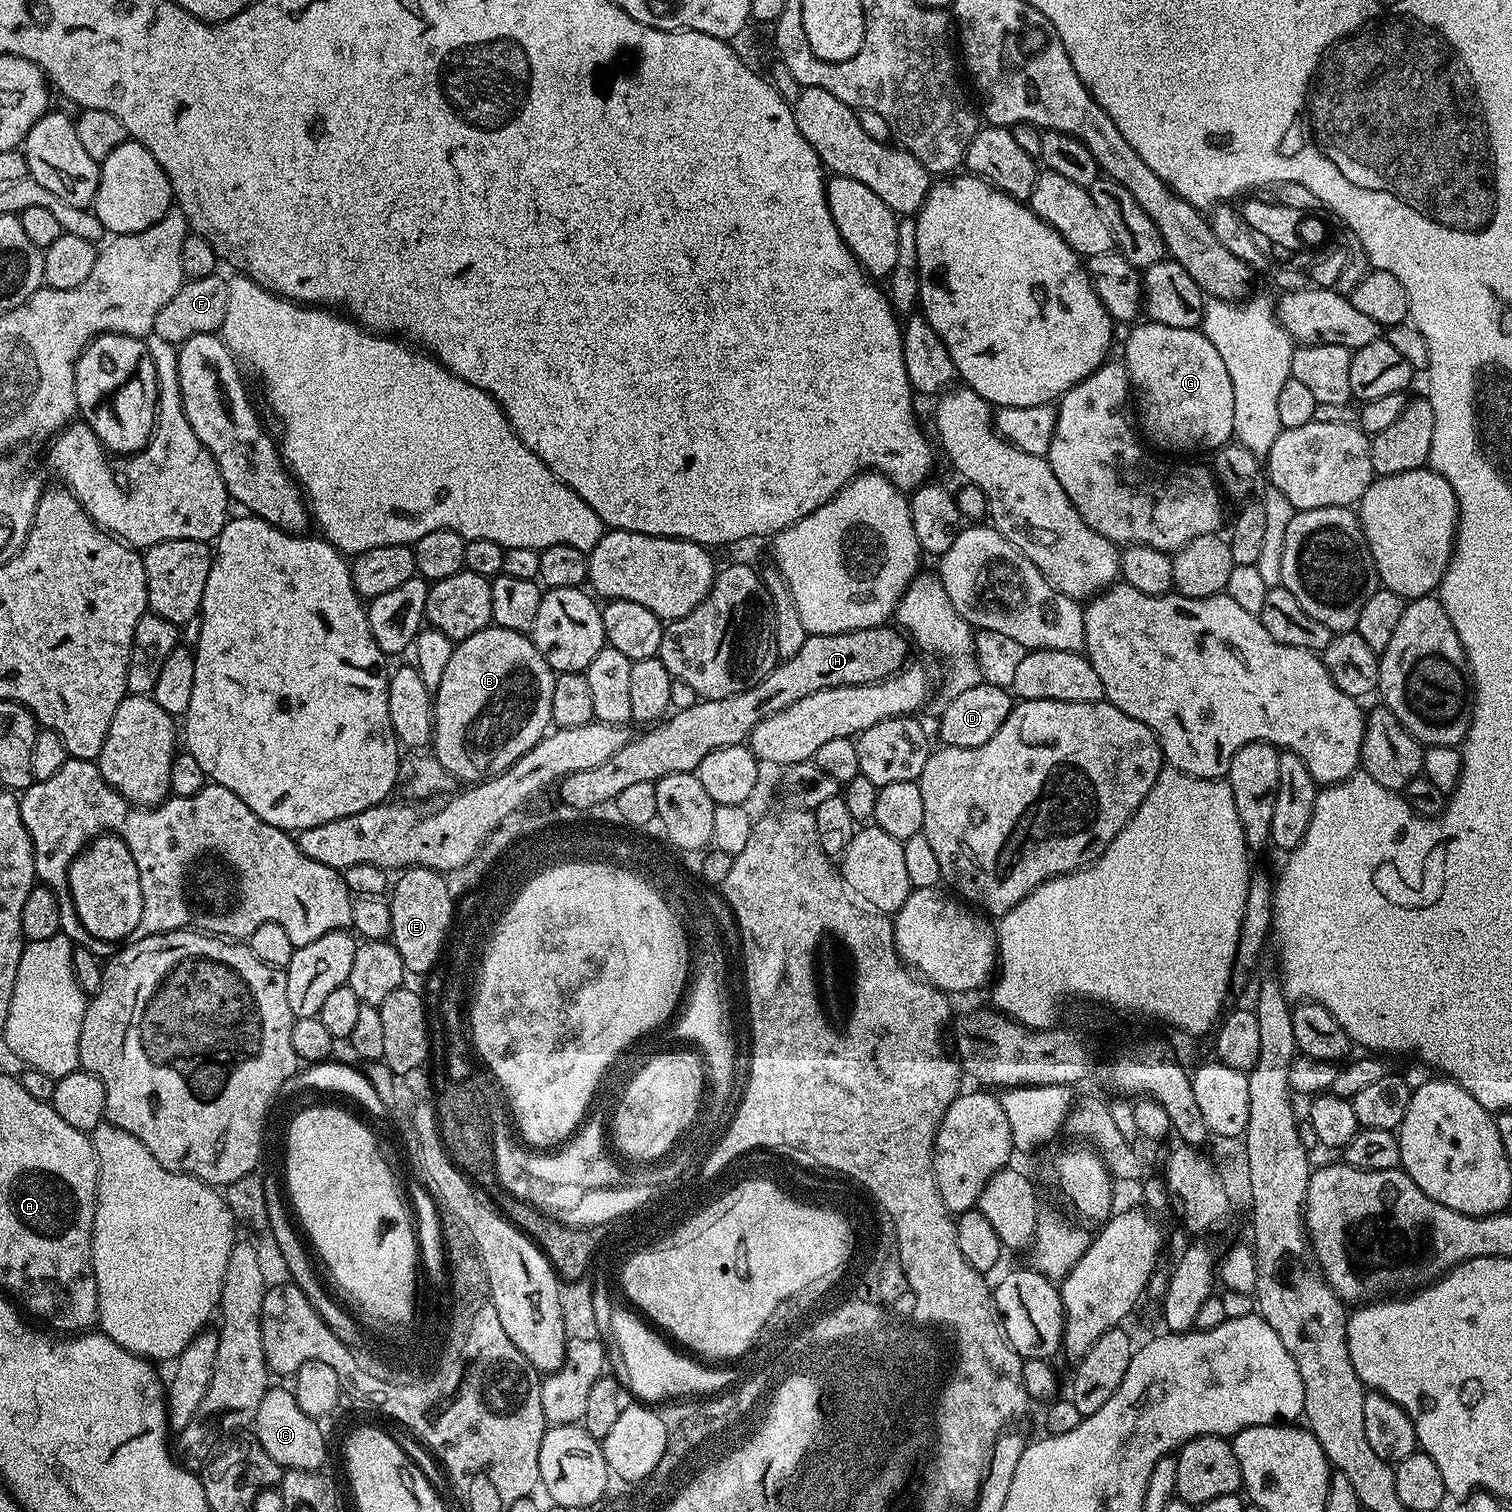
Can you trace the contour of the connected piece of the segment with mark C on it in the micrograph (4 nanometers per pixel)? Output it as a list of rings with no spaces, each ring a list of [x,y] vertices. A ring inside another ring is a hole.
[[[272,1386],[262,1398],[262,1402],[258,1402],[254,1435],[262,1450],[266,1450],[266,1454],[270,1454],[270,1458],[274,1458],[274,1462],[280,1465],[281,1469],[319,1472],[328,1460],[328,1444],[324,1441],[320,1424],[321,1421],[317,1417],[307,1416],[302,1406],[298,1406],[295,1391],[291,1387]]]

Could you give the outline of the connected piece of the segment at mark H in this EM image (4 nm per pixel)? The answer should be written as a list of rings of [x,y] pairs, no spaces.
[[[890,627],[852,628],[849,632],[825,636],[808,635],[798,654],[781,659],[770,674],[766,674],[766,678],[753,688],[742,690],[742,694],[730,694],[730,698],[700,698],[694,706],[690,706],[690,710],[673,711],[667,718],[643,731],[646,733],[642,736],[635,735],[629,739],[622,750],[600,764],[606,774],[612,776],[612,793],[618,796],[626,786],[655,782],[666,774],[695,772],[710,750],[745,743],[758,722],[770,718],[770,714],[778,710],[786,710],[786,706],[794,706],[794,702],[818,690],[873,684],[887,676],[895,676],[909,663],[910,640],[903,631]]]

